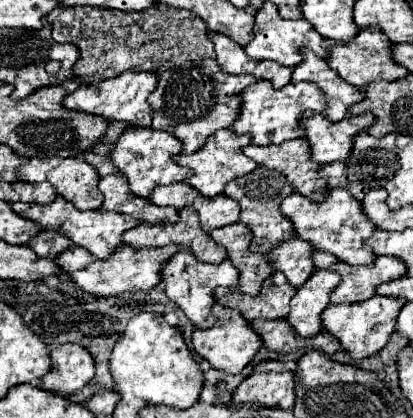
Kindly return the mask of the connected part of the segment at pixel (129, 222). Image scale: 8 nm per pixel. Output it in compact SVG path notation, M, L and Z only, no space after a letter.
M58 197L50 205L38 205L38 203L12 203L12 209L22 215L24 219L38 221L42 229L52 229L58 233L64 233L68 239L72 239L76 245L88 249L96 259L108 259L120 245L122 245L122 235L128 229L134 229L140 225L136 217L120 215L114 211L80 211L76 209L70 201Z

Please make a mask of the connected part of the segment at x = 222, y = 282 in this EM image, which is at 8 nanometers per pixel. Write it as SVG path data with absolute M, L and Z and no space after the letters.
M180 251L162 273L162 285L168 293L168 297L186 313L186 317L200 329L208 329L216 323L216 317L210 313L210 307L214 305L214 291L216 287L238 287L238 275L240 271L230 263L224 261L220 265L198 261L190 251Z

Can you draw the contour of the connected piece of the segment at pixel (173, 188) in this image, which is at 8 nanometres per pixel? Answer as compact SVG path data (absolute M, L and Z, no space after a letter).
M172 183L166 187L156 189L156 193L152 193L152 203L154 205L170 205L176 209L184 209L188 205L192 205L196 199L200 197L200 193L196 189L192 189L186 183Z

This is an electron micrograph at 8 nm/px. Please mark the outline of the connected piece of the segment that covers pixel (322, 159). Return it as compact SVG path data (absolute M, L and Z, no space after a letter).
M372 113L354 117L340 123L332 123L324 115L312 115L304 119L306 127L306 139L312 147L312 159L316 163L334 163L334 161L346 161L352 155L352 139L358 133L368 131L376 123L376 117Z

